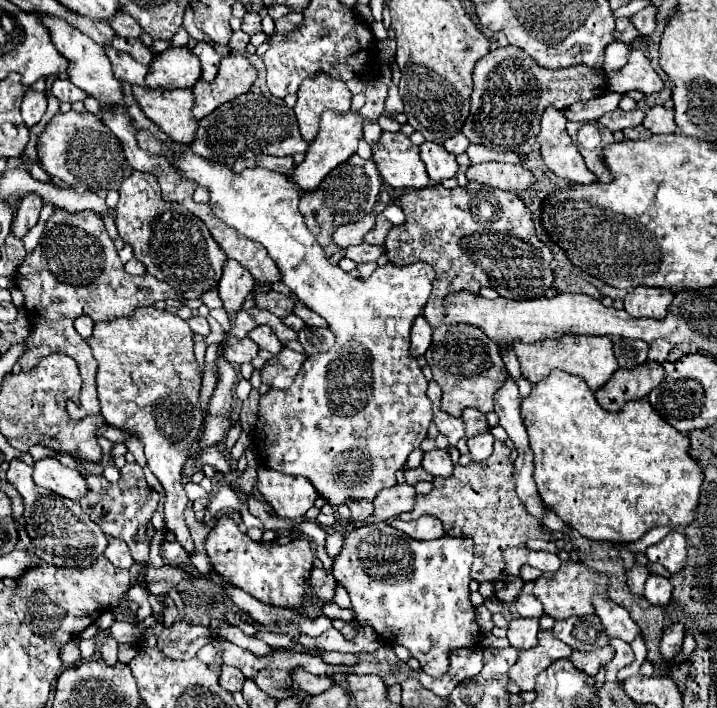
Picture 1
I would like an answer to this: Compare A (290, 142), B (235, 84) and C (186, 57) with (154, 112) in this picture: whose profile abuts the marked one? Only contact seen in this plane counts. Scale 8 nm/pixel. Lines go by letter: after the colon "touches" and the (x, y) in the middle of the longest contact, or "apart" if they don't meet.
A: touches (194, 133)
B: touches (192, 106)
C: touches (167, 89)

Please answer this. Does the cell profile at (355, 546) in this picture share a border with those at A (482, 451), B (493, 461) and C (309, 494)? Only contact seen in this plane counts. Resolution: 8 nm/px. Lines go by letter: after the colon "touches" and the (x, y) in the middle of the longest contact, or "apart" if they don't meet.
A: apart
B: touches (473, 548)
C: apart

